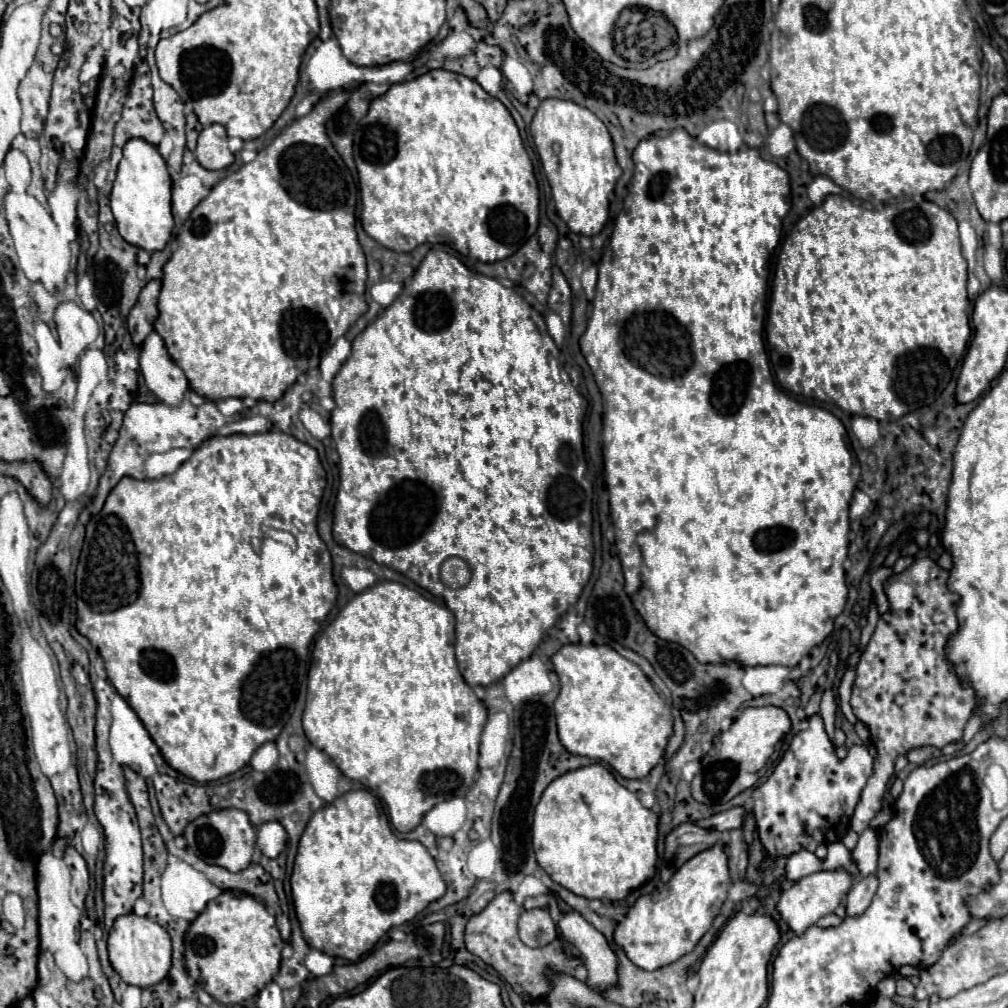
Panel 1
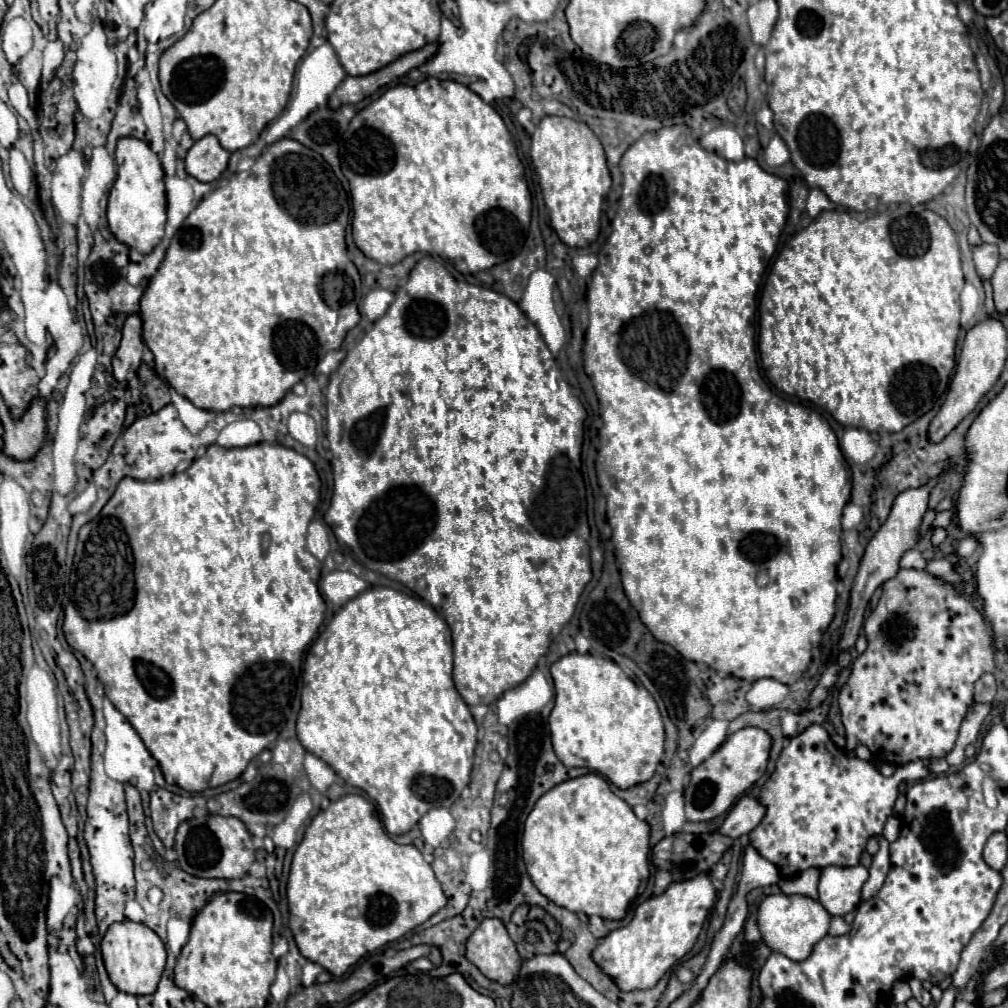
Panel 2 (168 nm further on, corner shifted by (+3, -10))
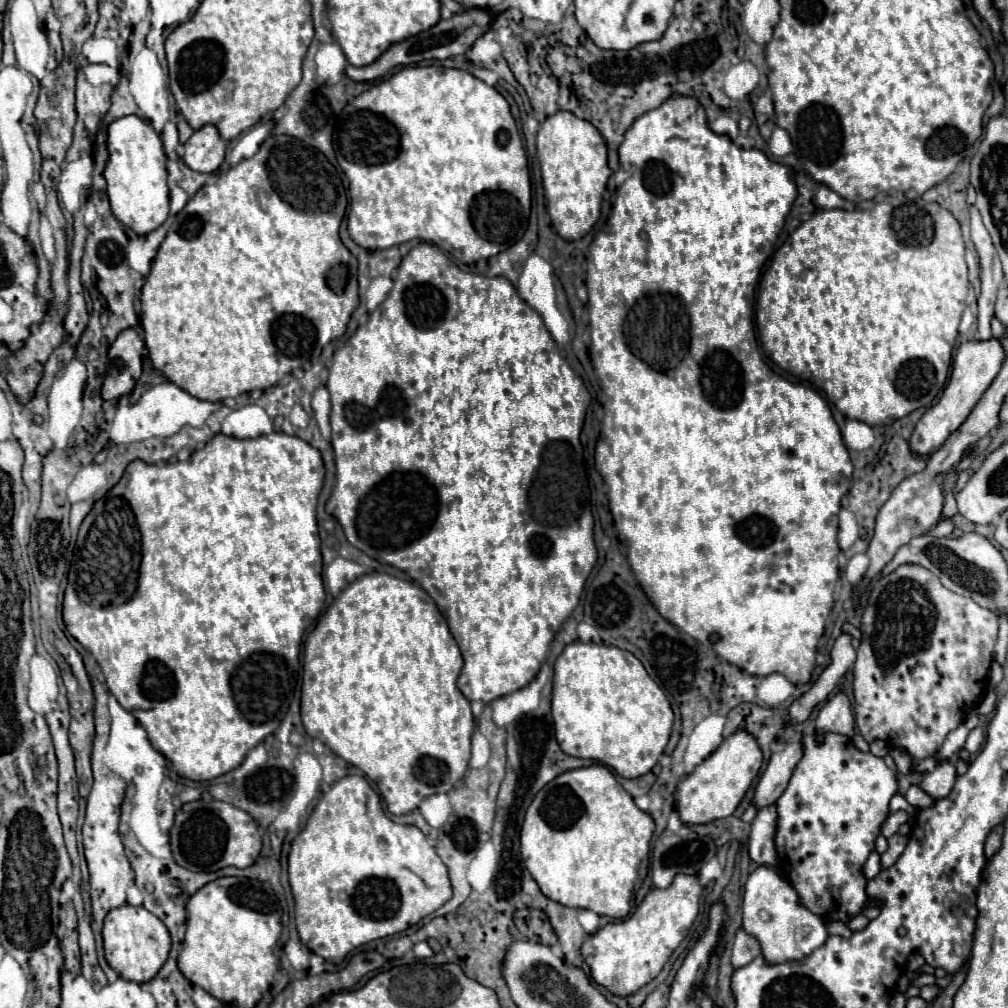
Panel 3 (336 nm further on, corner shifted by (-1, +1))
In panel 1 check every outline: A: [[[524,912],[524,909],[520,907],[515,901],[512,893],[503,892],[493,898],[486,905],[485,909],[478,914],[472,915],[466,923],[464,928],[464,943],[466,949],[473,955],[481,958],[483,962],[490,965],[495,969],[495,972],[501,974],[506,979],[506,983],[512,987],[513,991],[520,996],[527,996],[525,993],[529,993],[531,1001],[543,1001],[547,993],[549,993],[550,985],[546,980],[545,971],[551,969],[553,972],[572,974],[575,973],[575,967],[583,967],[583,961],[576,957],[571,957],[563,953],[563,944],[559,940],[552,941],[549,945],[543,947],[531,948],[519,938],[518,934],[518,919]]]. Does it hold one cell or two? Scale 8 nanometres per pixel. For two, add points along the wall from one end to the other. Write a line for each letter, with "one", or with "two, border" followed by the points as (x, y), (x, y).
A: one

